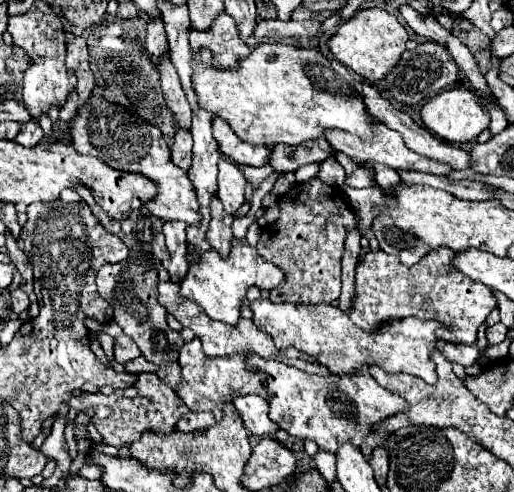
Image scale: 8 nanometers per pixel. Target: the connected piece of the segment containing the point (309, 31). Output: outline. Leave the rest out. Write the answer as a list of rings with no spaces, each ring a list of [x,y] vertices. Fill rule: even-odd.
[[[263,19],[255,27],[255,41],[257,43],[277,43],[289,37],[313,37],[317,35],[321,25],[317,21],[281,21],[281,19]]]

